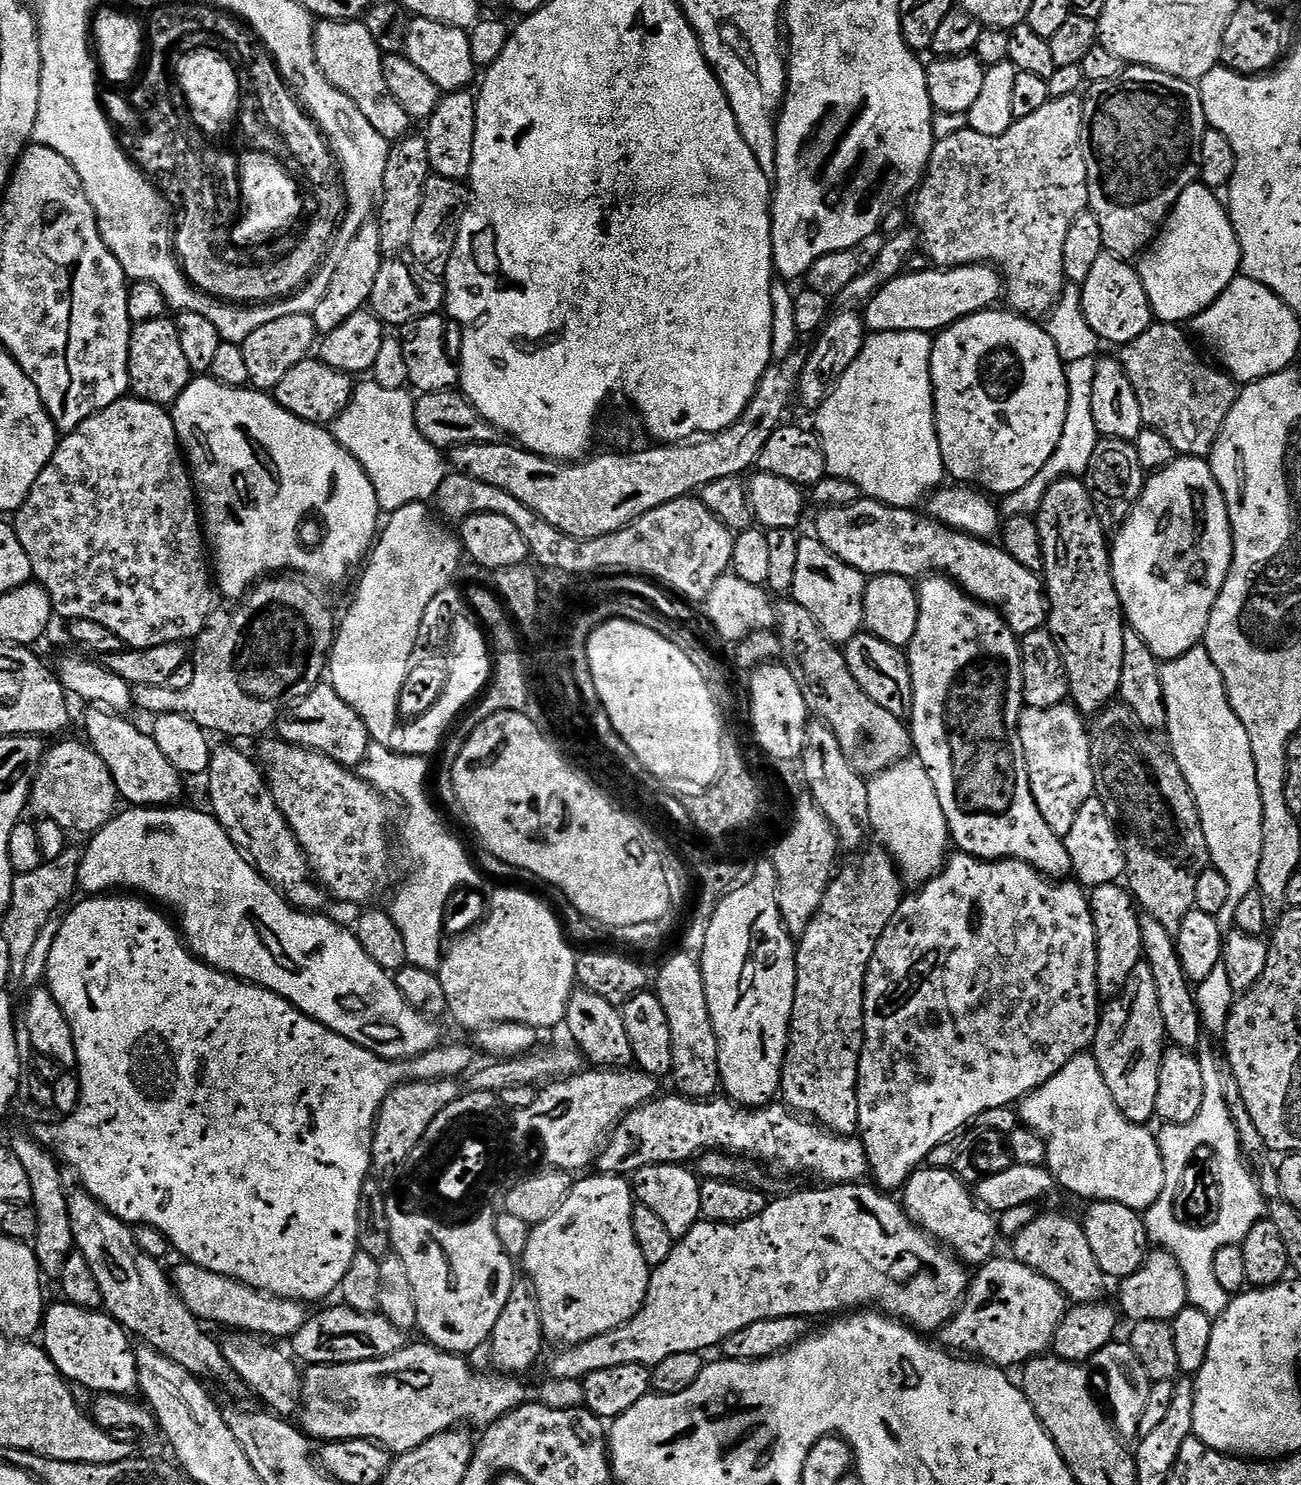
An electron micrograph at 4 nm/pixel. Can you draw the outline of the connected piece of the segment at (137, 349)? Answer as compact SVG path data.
M175 319L147 320L133 327L128 373L130 392L135 399L161 406L176 403L182 390L186 390L188 383L193 380L194 373L190 362L186 362L186 353L183 352L182 342L178 338Z

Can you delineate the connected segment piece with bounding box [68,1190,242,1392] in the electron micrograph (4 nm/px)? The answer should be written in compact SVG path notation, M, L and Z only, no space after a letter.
M83 1190L69 1191L70 1230L74 1234L75 1251L85 1256L102 1290L103 1311L113 1316L137 1341L158 1350L166 1358L178 1362L191 1376L221 1380L232 1392L242 1388L234 1378L230 1362L220 1349L220 1340L212 1337L207 1327L186 1308L186 1302L176 1293L165 1265L159 1260L142 1254L132 1228L110 1214Z

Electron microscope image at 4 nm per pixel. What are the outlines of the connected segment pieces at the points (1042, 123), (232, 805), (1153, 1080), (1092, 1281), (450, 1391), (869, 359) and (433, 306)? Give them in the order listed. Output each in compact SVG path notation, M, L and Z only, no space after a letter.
M1077 94L1068 97L1050 98L1042 110L1034 110L1021 120L1015 119L1008 130L998 137L976 133L967 127L958 130L958 134L950 134L950 138L936 141L936 146L930 156L928 168L924 172L924 179L914 193L916 200L915 227L920 234L922 252L937 268L961 268L963 264L993 264L1002 273L1006 281L1007 307L1021 316L1029 318L1044 318L1055 308L1066 287L1063 272L1063 246L1066 236L1070 233L1076 219L1089 211L1088 206L1088 171L1084 157L1084 96Z
M224 742L221 748L213 747L208 763L206 779L208 800L212 803L211 815L216 817L236 847L255 863L260 873L283 892L284 899L292 907L319 913L323 909L320 907L324 904L326 892L315 879L308 880L310 865L307 854L278 810L261 765L232 744L235 743Z
M1146 962L1134 966L1122 994L1107 1001L1100 1014L1096 1041L1090 1049L1118 1102L1118 1110L1130 1122L1147 1125L1156 1115L1160 1063L1164 1057L1166 1037L1162 1010L1158 1010L1158 986L1154 986L1154 973Z
M1041 1211L1011 1244L1011 1255L1015 1260L1042 1274L1042 1278L1050 1278L1050 1282L1054 1282L1072 1304L1095 1304L1105 1299L1104 1271L1102 1266L1098 1266L1098 1258L1094 1258L1094 1250L1090 1250L1083 1223L1077 1217L1075 1220L1064 1212Z
M427 1342L409 1343L390 1358L353 1364L317 1364L302 1376L302 1399L298 1405L298 1424L313 1441L375 1440L389 1452L409 1452L443 1432L464 1426L469 1420L483 1430L507 1412L520 1408L529 1399L524 1380L503 1374L477 1372L463 1355L444 1352Z
M873 332L865 339L862 350L858 354L858 358L854 358L854 362L850 362L850 370L846 370L846 374L842 374L842 378L838 381L828 393L828 397L820 403L820 407L815 409L814 416L816 416L816 424L814 423L814 431L820 436L822 446L826 450L826 466L828 467L828 475L837 476L838 478L846 478L850 482L854 482L854 486L858 486L860 492L870 500L877 500L883 504L889 504L895 508L911 508L915 509L916 504L920 499L931 497L945 483L946 473L944 470L944 459L942 458L942 450L938 442L938 430L936 429L936 399L932 393L932 342L933 337L926 332Z
M385 258L378 270L378 279L374 281L374 290L370 301L370 310L385 326L392 324L403 329L417 320L435 316L445 307L446 289L444 281L437 273L432 272L411 258Z

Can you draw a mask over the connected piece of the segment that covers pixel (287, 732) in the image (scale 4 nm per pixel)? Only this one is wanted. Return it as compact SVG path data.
M321 682L306 698L292 705L279 721L279 739L288 744L298 744L303 748L313 748L315 752L334 758L344 768L359 769L364 763L368 747L374 742L366 730L366 722L362 722L354 706L347 704L334 690L331 683Z

